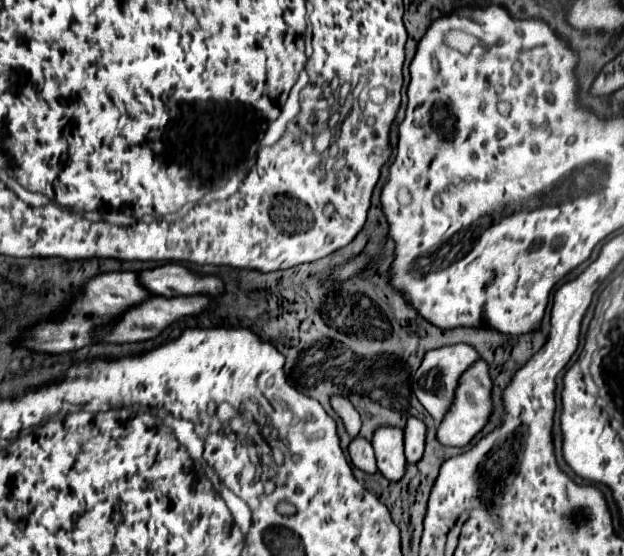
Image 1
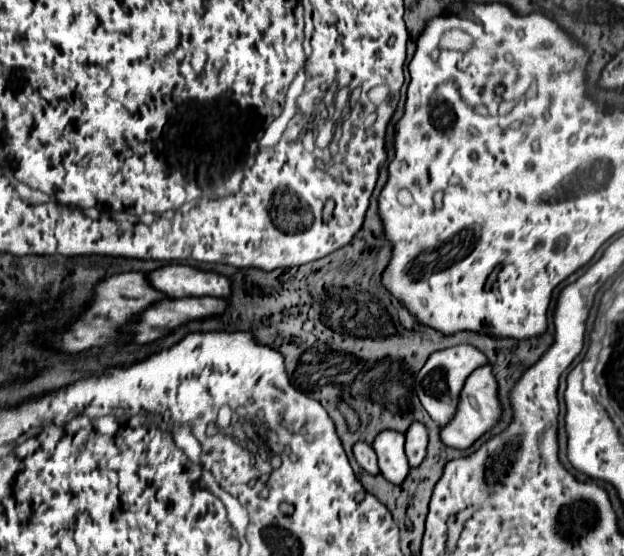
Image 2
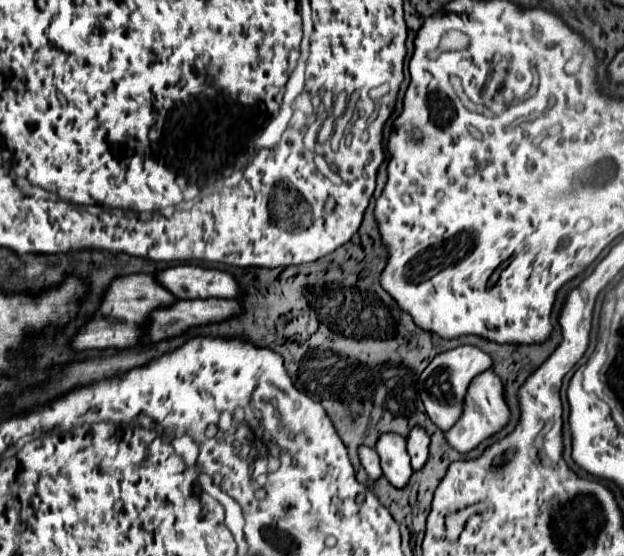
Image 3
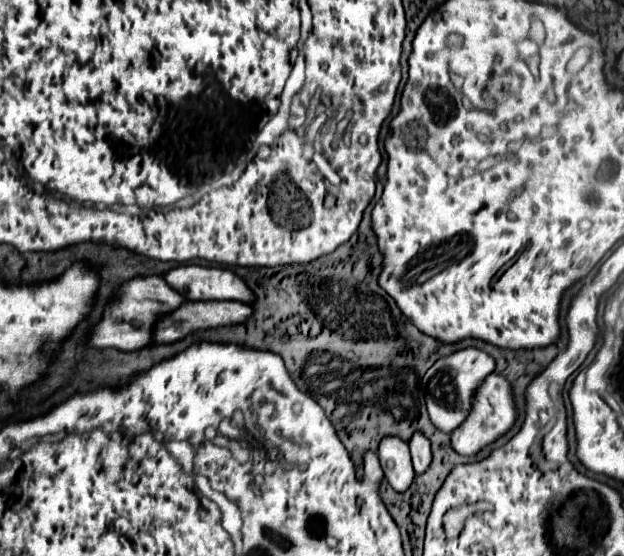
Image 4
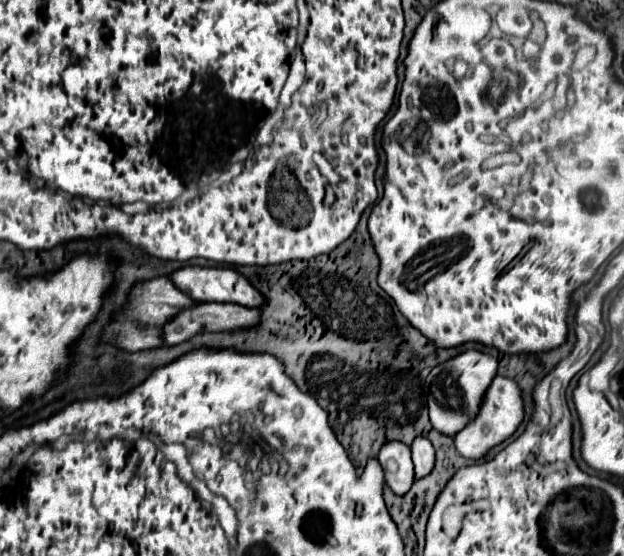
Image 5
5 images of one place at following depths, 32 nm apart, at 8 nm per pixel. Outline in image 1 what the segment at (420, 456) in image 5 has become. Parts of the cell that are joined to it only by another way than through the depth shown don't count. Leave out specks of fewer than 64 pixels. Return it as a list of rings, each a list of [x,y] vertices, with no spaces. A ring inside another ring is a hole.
[[[408,420],[404,426],[404,448],[406,448],[406,460],[408,462],[418,462],[422,452],[424,452],[424,436],[426,436],[426,426],[422,420]]]

